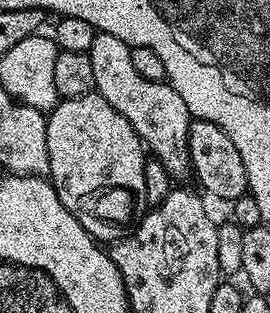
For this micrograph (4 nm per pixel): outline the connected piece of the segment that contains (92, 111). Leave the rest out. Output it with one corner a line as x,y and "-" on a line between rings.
83,98
81,100
63,100
59,99
58,107
54,108
48,114
48,123
46,126
46,137
48,138
48,146
50,147
50,175
55,188
58,189
58,197
60,202
66,204
69,212
74,213
76,219
81,220
85,228
97,229
98,220
106,220
106,232
113,238
123,235
124,230
129,229
132,224
130,220
130,212
134,212
138,208
138,200
144,197
144,166
148,159
148,152
145,147
140,146
140,141
135,132
130,131
130,123
128,118
121,116
107,100
101,98

